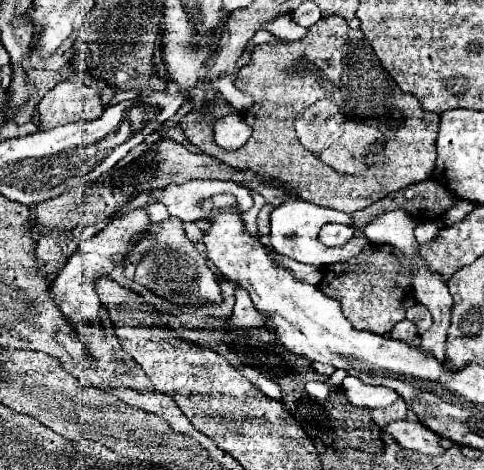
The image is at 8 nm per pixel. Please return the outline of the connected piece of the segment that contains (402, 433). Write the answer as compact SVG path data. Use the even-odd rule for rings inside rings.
M396 420L390 422L384 432L392 436L402 448L414 450L420 454L444 454L444 448L438 446L438 434L434 434L430 428L422 426L420 422L408 422L408 420Z

